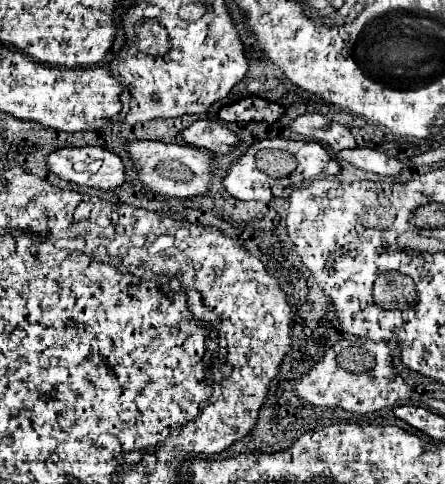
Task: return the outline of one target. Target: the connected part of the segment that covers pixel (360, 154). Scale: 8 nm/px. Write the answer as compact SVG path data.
M353 148L339 152L339 158L353 164L355 168L379 174L379 176L395 176L403 170L403 162L399 162L393 156L387 156L373 148Z

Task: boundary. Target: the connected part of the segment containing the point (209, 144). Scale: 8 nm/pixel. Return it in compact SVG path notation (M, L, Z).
M197 120L191 126L183 128L181 136L189 146L207 148L207 150L221 152L221 154L229 152L239 140L229 128L225 128L213 120Z

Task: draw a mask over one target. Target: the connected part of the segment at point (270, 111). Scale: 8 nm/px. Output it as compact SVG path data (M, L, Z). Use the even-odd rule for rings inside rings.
M247 96L241 102L223 106L219 110L219 120L223 122L275 122L283 114L279 104L273 104L259 96Z

